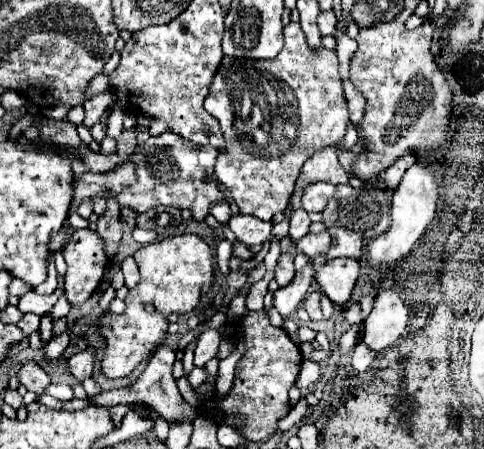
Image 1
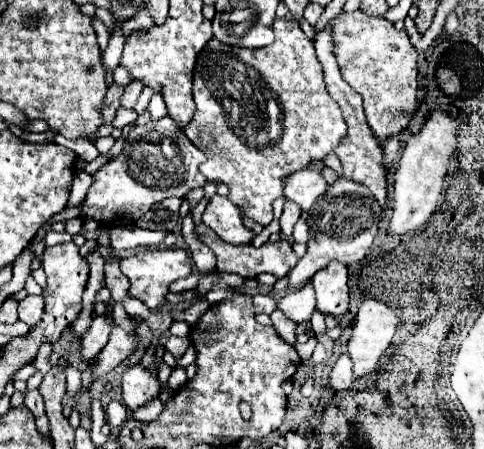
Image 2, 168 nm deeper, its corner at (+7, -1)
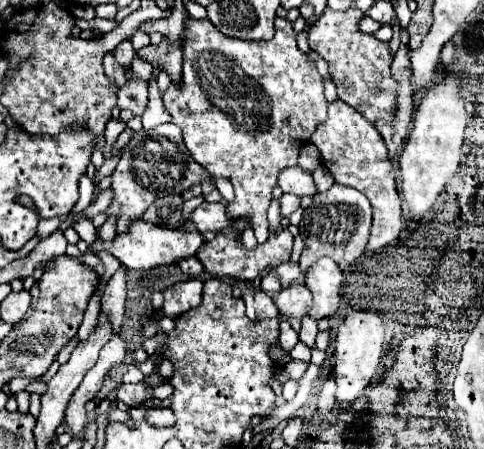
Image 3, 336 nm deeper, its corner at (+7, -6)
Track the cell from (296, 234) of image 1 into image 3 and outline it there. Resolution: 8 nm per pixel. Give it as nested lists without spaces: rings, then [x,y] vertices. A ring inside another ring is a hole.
[[[282,194],[280,198],[280,212],[282,216],[290,216],[300,206],[300,196],[296,194]]]

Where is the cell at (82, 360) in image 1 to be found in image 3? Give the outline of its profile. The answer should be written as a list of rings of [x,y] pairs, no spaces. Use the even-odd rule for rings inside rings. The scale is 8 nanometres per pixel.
[[[118,268],[116,274],[106,282],[100,304],[104,314],[114,322],[114,334],[120,330],[124,320],[124,300],[126,300],[126,268]]]

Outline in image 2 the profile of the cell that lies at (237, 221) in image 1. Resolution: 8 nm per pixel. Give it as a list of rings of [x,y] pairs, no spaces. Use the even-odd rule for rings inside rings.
[[[214,195],[202,215],[204,225],[212,227],[220,239],[232,245],[248,245],[254,239],[254,231],[242,223],[240,211],[228,197]]]

